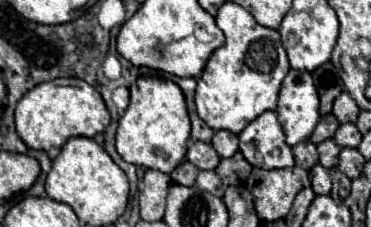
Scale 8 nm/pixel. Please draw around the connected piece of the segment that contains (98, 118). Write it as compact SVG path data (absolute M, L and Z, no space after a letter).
M78 78L50 80L28 90L16 106L16 130L22 142L34 150L60 148L72 136L92 138L110 124L110 114L104 106L102 96Z

